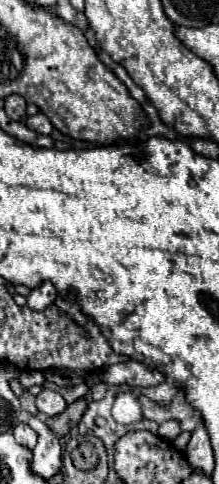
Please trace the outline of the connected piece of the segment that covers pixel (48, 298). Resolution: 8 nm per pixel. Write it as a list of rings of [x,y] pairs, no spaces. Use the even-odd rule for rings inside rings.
[[[41,282],[39,286],[31,288],[29,296],[27,296],[27,306],[33,310],[43,310],[47,306],[51,306],[57,298],[57,290],[51,282]]]

